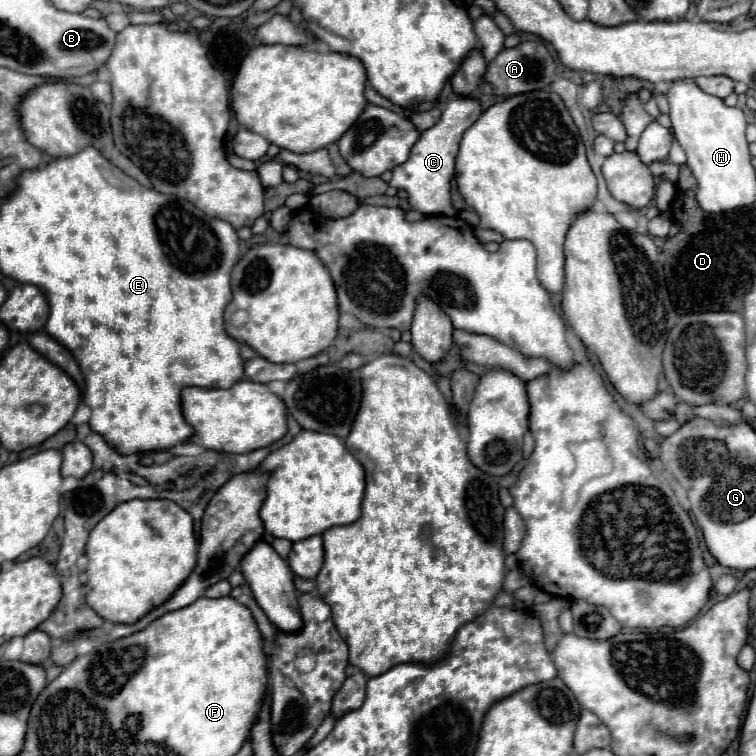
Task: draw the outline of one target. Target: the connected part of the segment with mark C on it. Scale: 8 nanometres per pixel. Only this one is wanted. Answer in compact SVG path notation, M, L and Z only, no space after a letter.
M454 94L452 100L442 104L442 116L438 124L434 124L430 130L424 130L420 140L414 144L410 158L392 170L390 186L406 190L408 202L412 204L414 210L424 212L428 216L456 214L456 210L450 204L450 180L454 176L454 160L458 154L462 134L480 118L480 114L482 104L478 98Z

